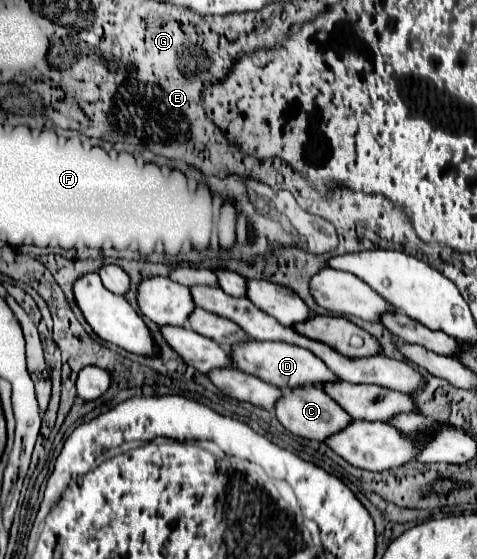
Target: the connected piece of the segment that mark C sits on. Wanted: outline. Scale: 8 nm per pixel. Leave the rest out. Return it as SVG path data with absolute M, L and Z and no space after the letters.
M297 388L291 392L283 392L283 398L275 406L277 420L295 436L325 442L329 436L341 432L351 424L351 416L335 402L323 388Z

